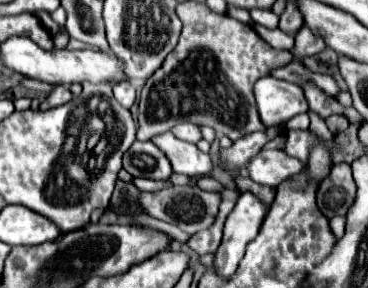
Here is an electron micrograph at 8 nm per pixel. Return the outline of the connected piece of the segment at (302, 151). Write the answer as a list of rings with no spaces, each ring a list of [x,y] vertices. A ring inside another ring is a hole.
[[[288,130],[286,132],[286,152],[290,156],[296,156],[298,160],[302,160],[304,164],[308,164],[308,154],[312,144],[316,142],[316,138],[310,134],[310,130]]]

